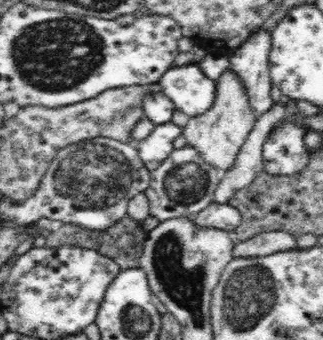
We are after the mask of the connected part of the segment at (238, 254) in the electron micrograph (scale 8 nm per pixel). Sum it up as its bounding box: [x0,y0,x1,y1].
[232,230,296,258]

